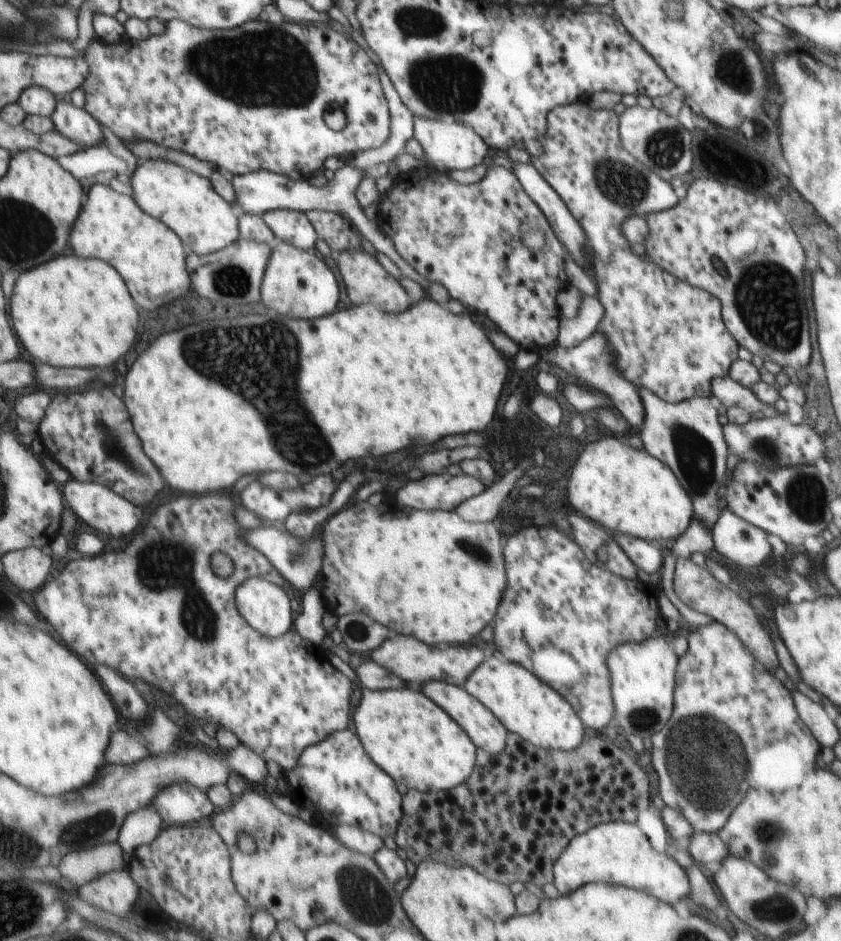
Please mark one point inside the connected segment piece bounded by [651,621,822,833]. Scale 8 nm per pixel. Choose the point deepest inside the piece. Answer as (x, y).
(724, 698)

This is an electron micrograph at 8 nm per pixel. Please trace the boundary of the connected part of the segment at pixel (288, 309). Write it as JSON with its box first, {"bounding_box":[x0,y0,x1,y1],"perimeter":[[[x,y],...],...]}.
{"bounding_box":[262,241,340,318],"perimeter":[[[282,241],[271,249],[271,255],[262,279],[262,304],[292,316],[292,318],[320,318],[336,310],[340,286],[333,271],[318,258],[314,250],[303,251]]]}

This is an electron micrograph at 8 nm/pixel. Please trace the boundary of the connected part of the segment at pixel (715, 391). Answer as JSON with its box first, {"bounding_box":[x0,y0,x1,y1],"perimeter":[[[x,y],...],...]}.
{"bounding_box":[711,375,778,417],"perimeter":[[[728,375],[712,380],[711,394],[717,404],[722,403],[727,409],[740,407],[752,414],[762,412],[764,417],[778,415],[774,407],[765,405],[749,388],[738,384]]]}

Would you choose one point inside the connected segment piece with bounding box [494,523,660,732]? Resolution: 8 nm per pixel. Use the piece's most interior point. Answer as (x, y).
(571, 614)

